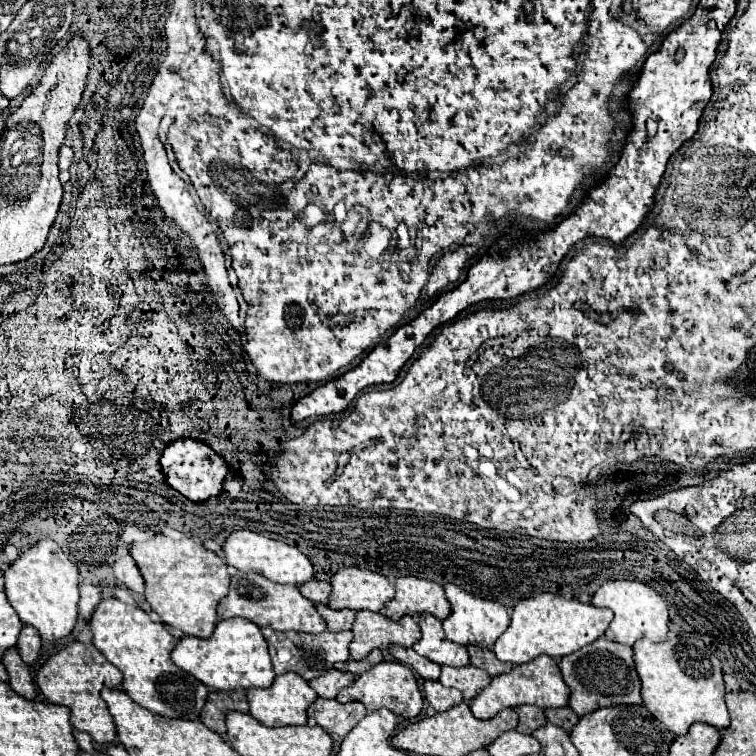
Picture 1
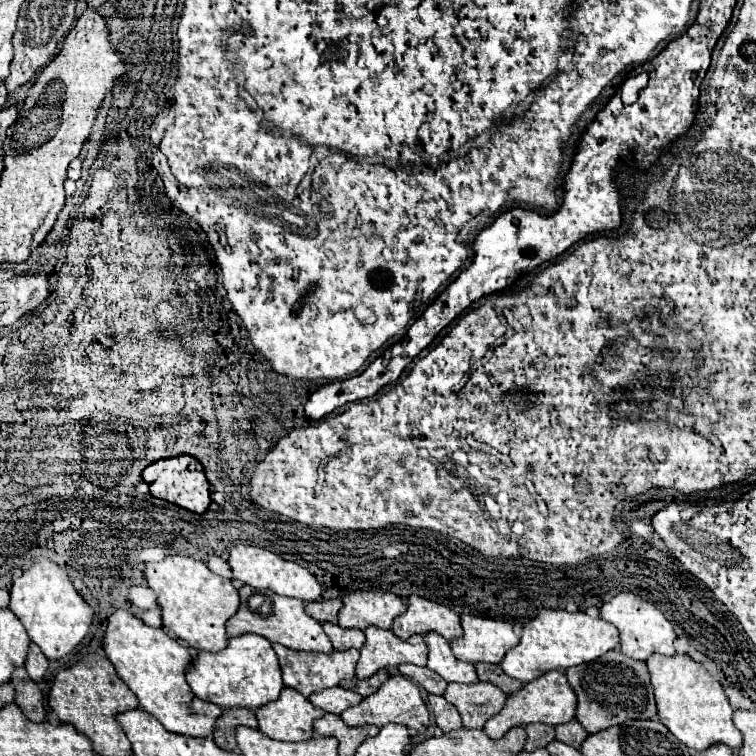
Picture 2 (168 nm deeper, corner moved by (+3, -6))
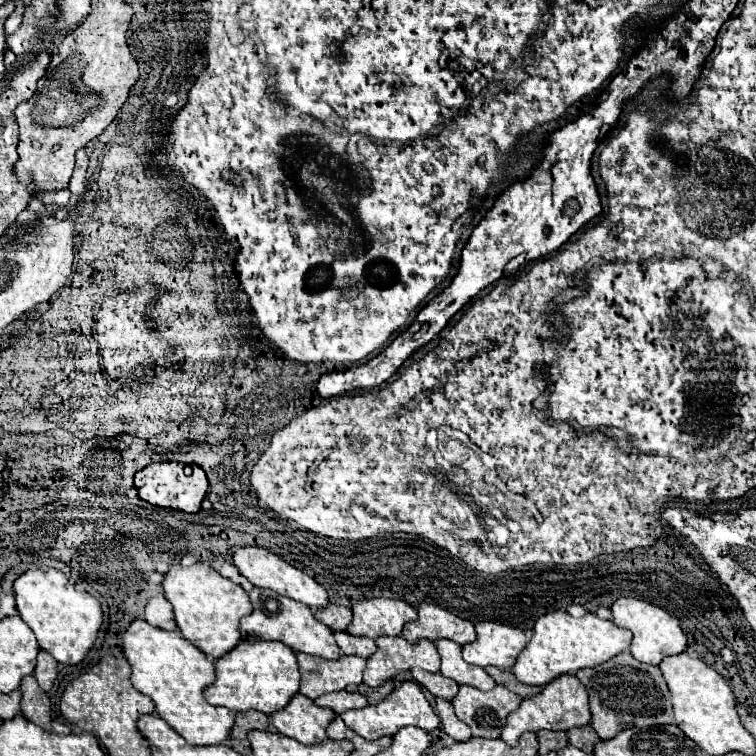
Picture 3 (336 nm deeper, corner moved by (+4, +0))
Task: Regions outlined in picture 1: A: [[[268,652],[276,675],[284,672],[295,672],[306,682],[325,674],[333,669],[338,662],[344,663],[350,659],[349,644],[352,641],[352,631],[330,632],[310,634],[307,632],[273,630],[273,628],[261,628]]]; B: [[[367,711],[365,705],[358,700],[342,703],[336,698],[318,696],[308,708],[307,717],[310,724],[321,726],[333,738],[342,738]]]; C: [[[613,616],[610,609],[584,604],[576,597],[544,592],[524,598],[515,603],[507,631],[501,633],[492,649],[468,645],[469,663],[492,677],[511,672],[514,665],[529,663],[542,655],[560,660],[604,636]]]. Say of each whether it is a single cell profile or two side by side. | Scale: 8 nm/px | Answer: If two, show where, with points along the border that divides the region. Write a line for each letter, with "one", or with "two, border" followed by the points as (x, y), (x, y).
A: one
B: one
C: two, border (492, 649), (493, 654), (498, 659), (508, 661), (513, 665)

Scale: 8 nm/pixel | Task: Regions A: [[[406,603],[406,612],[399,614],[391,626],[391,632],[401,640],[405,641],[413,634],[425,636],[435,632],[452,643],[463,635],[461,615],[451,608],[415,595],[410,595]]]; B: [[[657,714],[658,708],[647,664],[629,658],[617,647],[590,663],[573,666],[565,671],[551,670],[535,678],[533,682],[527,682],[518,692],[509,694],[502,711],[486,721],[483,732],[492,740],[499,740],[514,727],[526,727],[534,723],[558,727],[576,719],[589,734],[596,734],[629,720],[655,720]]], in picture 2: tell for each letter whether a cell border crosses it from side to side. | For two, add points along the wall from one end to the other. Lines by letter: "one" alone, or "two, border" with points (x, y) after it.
A: one
B: two, border (565, 671), (567, 681), (577, 698), (575, 718)

